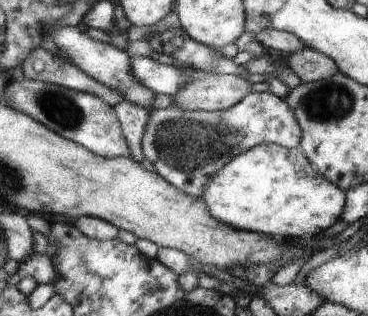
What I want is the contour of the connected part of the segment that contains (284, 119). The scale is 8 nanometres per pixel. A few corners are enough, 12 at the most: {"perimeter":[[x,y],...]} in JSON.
{"perimeter":[[255,88],[223,111],[155,108],[144,157],[199,198],[261,144],[297,148],[294,108]]}

